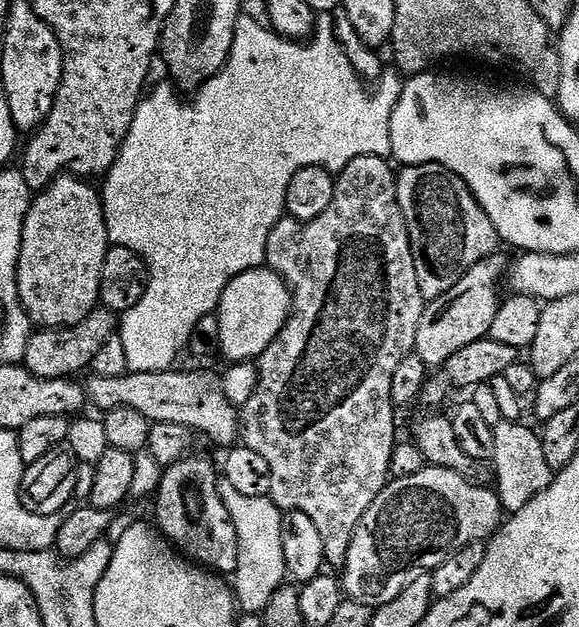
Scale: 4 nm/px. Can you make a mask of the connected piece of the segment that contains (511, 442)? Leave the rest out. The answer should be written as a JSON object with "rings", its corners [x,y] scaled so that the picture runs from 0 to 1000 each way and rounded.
{"rings":[[[867,670],[851,683],[853,726],[848,740],[853,743],[853,780],[864,788],[865,807],[879,820],[895,817],[915,796],[922,796],[943,777],[952,774],[957,751],[943,738],[943,719],[936,719],[933,691],[910,684],[896,670]]]}

